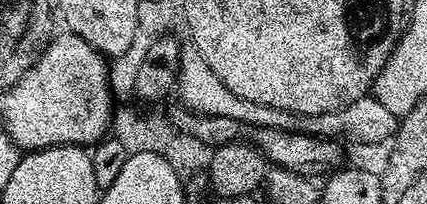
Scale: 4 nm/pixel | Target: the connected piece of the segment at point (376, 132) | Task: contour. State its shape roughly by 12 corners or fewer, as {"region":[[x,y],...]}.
{"region":[[191,46],[180,53],[179,103],[202,116],[382,143],[398,117],[375,95],[341,112],[296,116],[222,86]]}

